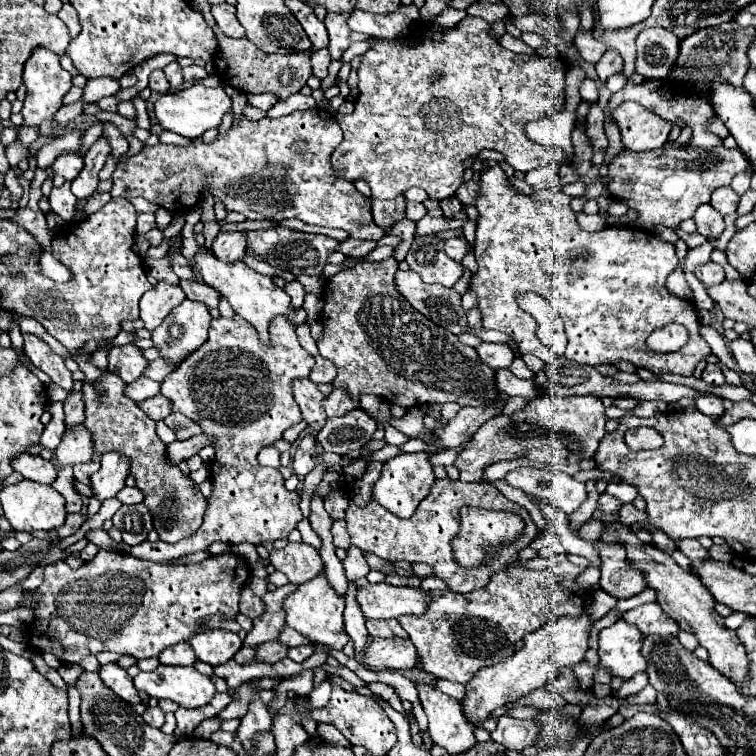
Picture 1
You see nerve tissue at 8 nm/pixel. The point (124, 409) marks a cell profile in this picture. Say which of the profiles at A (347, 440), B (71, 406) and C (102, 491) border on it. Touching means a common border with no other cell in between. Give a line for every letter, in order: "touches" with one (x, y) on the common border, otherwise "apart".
A: apart
B: touches (83, 406)
C: touches (122, 456)

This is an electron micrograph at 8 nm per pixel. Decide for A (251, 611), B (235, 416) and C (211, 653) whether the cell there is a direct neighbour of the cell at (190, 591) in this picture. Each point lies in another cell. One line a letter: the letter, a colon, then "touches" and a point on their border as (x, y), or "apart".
A: touches (239, 598)
B: touches (147, 560)
C: touches (198, 632)

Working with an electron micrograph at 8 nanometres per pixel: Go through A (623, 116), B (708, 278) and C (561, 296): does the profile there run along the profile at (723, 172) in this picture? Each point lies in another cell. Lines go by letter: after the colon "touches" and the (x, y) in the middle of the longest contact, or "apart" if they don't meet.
A: touches (642, 150)
B: apart
C: touches (641, 227)

